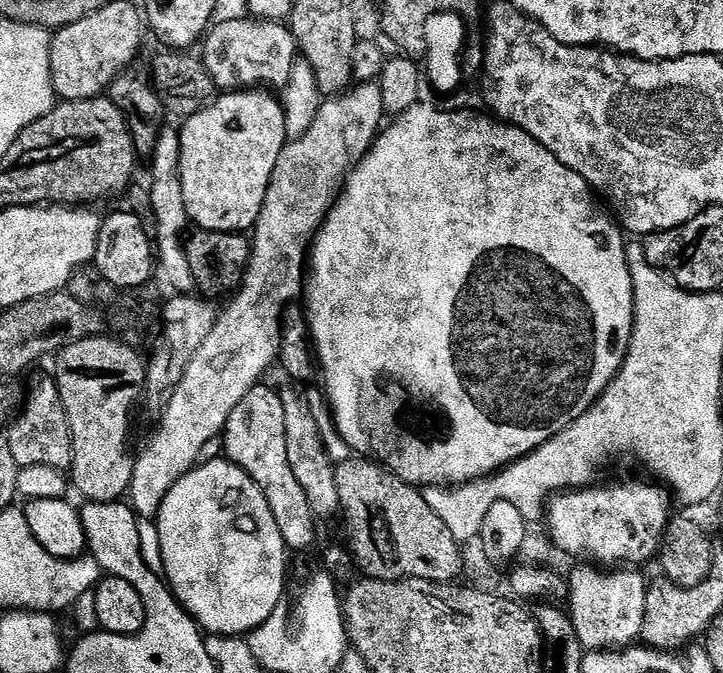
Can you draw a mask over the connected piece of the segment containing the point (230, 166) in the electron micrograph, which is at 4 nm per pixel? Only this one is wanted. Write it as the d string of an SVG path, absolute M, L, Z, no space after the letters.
M232 90L227 94L217 95L207 106L201 107L199 110L191 113L191 115L185 119L188 121L185 122L184 128L181 127L179 129L182 194L185 195L185 206L188 211L188 219L193 225L196 223L195 227L197 229L205 232L239 232L241 234L255 229L256 220L259 218L260 211L264 205L268 184L271 182L272 175L274 174L274 166L278 166L278 158L282 154L285 144L289 141L286 130L286 118L284 117L284 105L279 99L277 99L277 97L275 100L272 96L275 95L268 90Z

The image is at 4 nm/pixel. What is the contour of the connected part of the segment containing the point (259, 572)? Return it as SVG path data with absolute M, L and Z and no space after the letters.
M227 458L197 463L166 494L160 511L154 517L160 539L163 575L177 602L191 614L205 633L213 636L244 636L252 632L274 610L281 607L284 575L288 572L289 549L278 530L274 510L266 502L266 494L237 464Z

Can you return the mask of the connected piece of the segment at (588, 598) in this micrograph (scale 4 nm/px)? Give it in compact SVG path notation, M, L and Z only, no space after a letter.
M580 562L570 575L570 595L566 608L570 613L578 642L584 650L619 650L635 645L640 640L642 618L646 614L645 596L649 581L643 580L636 570L605 570L592 562Z

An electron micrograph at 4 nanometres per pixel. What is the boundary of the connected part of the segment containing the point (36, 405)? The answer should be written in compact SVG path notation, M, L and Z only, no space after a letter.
M51 375L33 382L32 389L26 392L26 399L18 415L7 425L6 435L10 442L10 454L14 454L17 468L50 466L61 470L71 469L72 431L60 391Z

